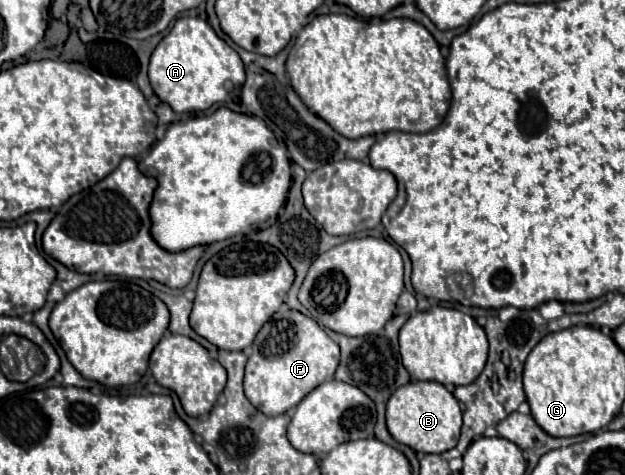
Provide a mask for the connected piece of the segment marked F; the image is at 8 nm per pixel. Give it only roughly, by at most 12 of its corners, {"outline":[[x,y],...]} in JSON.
{"outline":[[281,308],[245,366],[265,416],[333,378],[339,346],[309,316]]}

